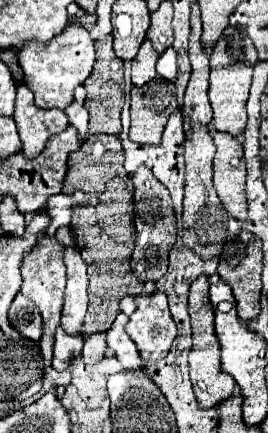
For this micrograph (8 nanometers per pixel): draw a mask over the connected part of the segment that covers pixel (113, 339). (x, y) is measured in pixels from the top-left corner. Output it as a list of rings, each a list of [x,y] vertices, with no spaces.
[[[120,313],[116,317],[116,321],[112,323],[112,327],[106,331],[106,341],[110,351],[116,355],[116,359],[124,365],[124,367],[132,367],[132,365],[142,365],[142,359],[138,355],[138,349],[134,345],[134,341],[128,337],[128,333],[124,331],[124,325],[128,323],[128,317],[124,313]]]

